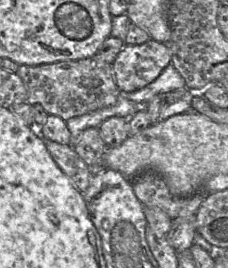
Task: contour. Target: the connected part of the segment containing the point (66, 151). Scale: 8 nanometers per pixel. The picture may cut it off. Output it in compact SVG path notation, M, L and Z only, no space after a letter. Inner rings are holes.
M44 138L42 140L54 162L67 176L72 185L78 191L85 192L89 187L92 174L90 168L75 152L75 141L73 140L71 145L61 145Z

